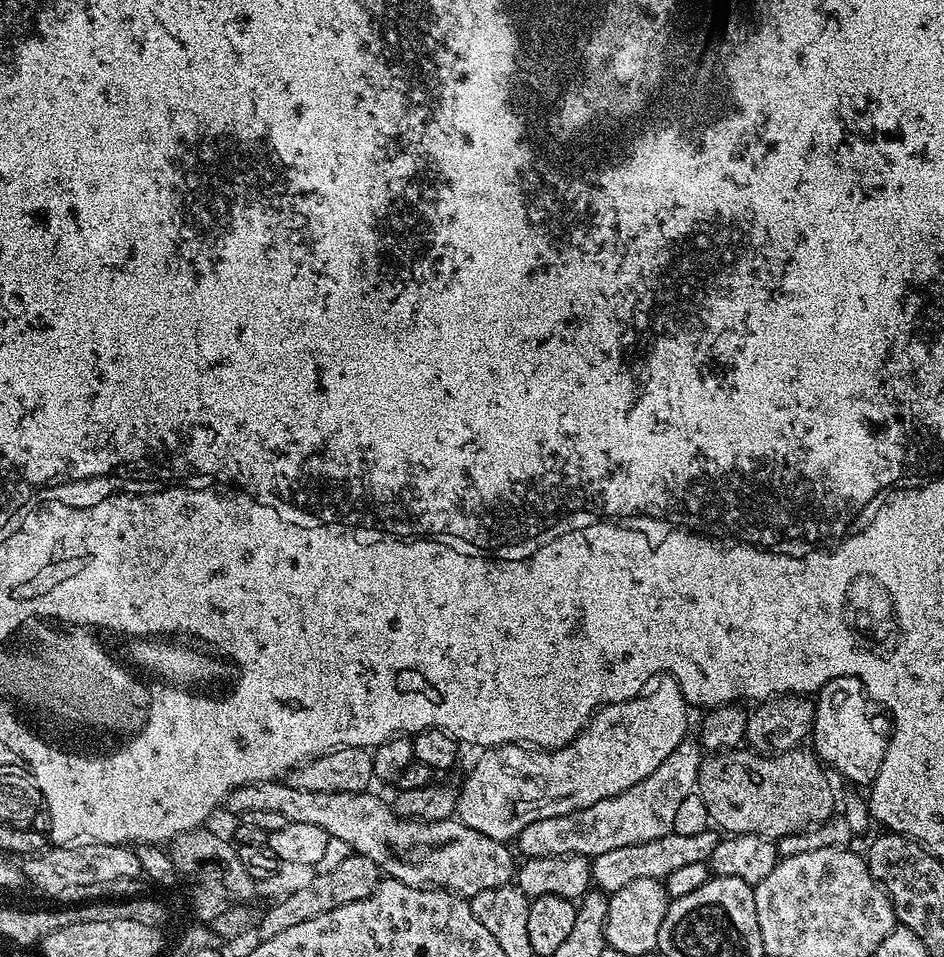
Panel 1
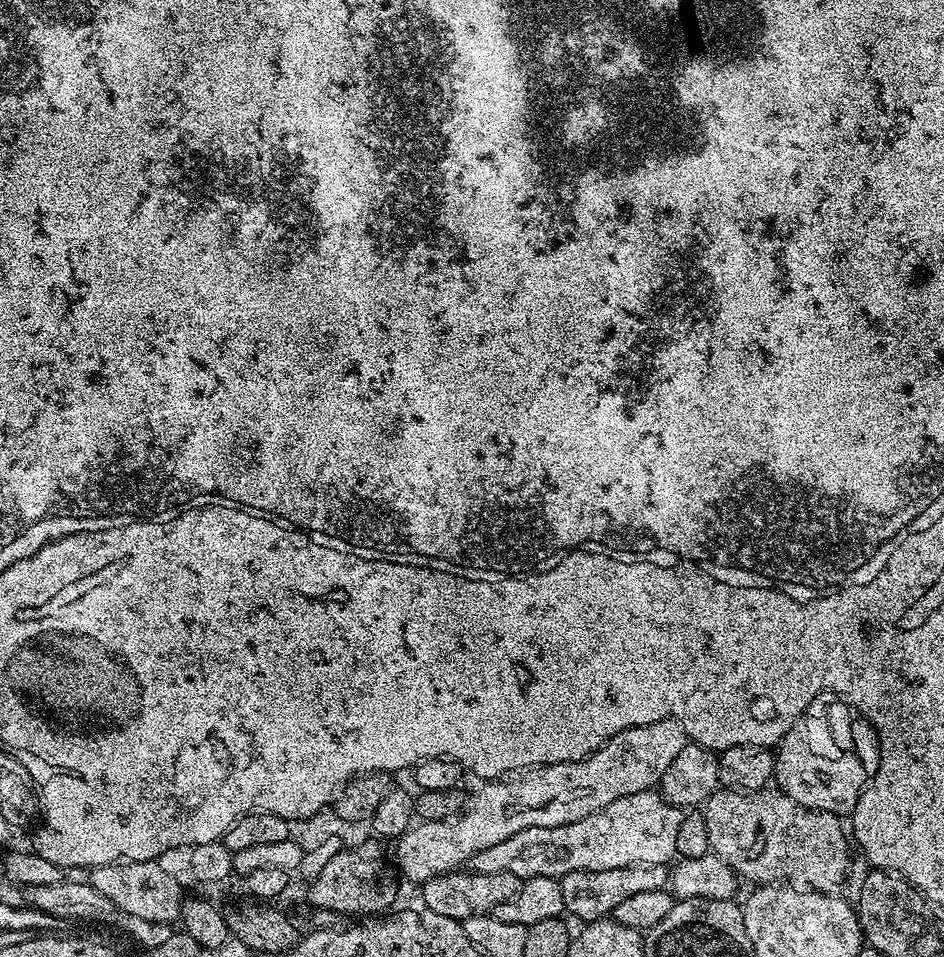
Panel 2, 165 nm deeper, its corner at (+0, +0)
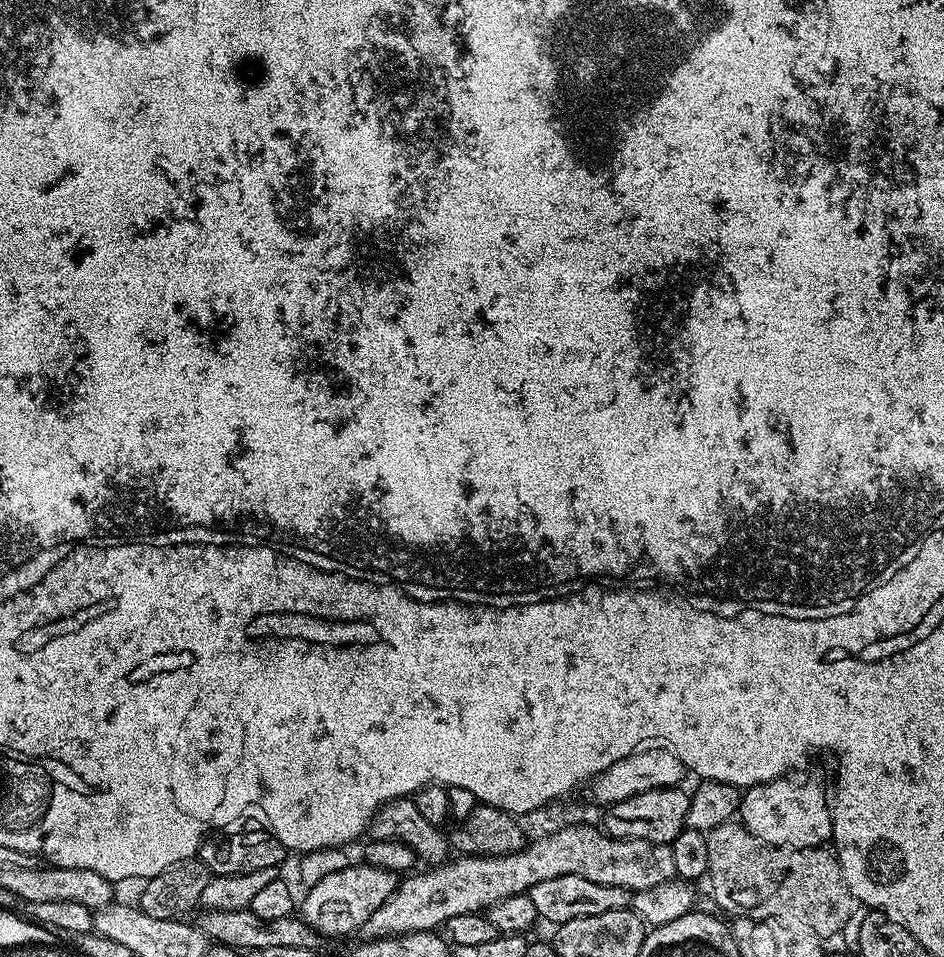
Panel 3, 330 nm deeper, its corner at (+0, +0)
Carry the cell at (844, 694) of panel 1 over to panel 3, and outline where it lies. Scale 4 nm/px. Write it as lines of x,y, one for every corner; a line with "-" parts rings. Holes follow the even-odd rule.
791,779
772,780
769,784
759,784
743,789
740,797
739,823
754,838
758,838
771,848
818,848
827,845
832,838
832,814
826,792
816,784
791,784

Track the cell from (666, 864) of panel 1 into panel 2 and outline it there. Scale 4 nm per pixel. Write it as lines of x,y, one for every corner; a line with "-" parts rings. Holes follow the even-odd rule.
631,864
630,866
618,866
618,870
578,870
559,877
562,886
562,898
564,899
564,911
570,917
577,916
580,922
600,920
611,917
616,907
634,894
663,889
670,880
670,868
668,864

